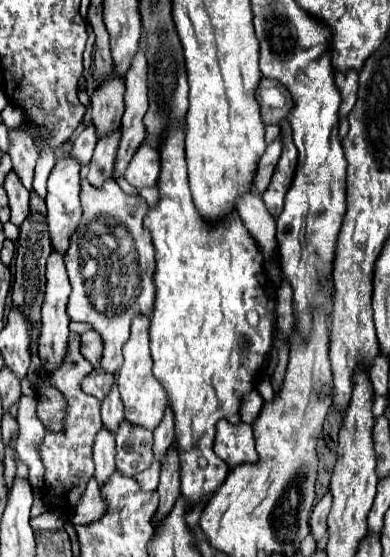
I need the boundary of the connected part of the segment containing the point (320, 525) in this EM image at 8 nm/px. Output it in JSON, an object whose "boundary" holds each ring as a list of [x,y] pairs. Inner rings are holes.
{"boundary":[[[326,492],[326,496],[314,506],[312,510],[312,516],[310,516],[310,530],[312,534],[316,536],[316,540],[320,540],[326,532],[326,518],[328,518],[328,512],[330,512],[330,506],[332,506],[332,494]]]}

